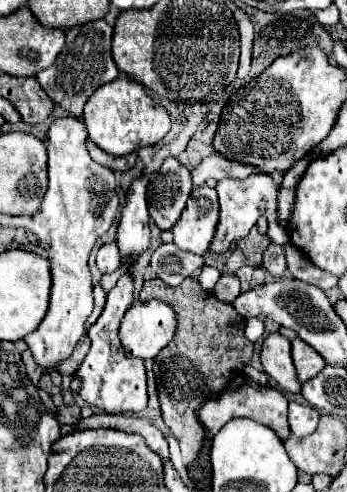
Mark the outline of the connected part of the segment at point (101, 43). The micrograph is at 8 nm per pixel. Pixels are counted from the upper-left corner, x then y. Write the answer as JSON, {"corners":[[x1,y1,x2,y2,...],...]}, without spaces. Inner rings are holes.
{"corners":[[103,19,71,27,61,55,49,69,37,73,37,81,51,101,75,119,83,117,83,105,93,95,93,91,119,77,119,69,111,57,111,35,113,29]]}

